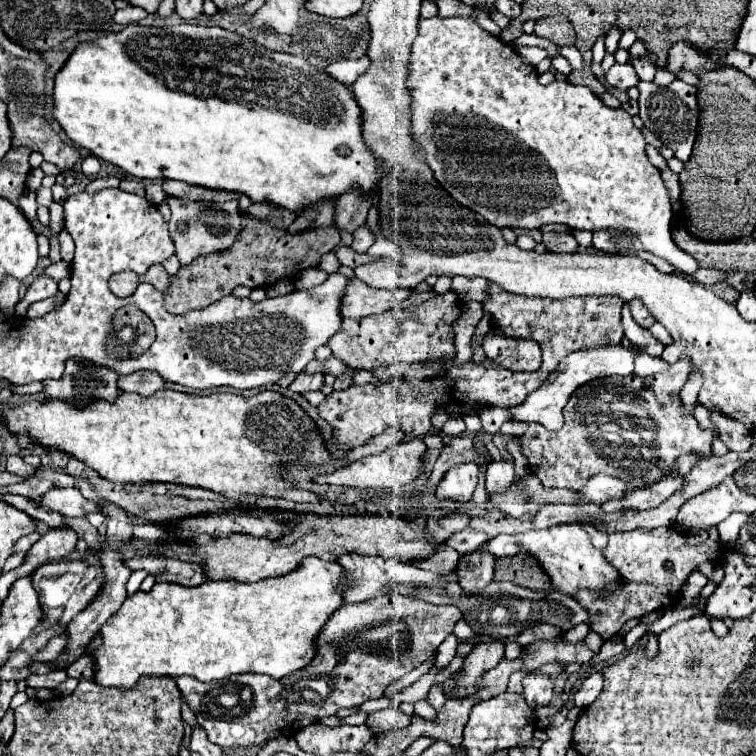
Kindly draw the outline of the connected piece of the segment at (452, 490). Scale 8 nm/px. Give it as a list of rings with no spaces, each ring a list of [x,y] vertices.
[[[458,464],[444,476],[434,494],[438,498],[468,502],[478,486],[478,474],[476,464]]]

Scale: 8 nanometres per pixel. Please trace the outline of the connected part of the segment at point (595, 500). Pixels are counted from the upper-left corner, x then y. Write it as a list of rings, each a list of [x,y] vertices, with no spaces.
[[[596,474],[588,478],[588,482],[578,490],[582,502],[580,504],[604,504],[606,500],[620,498],[628,490],[626,482],[618,482],[618,478],[612,478],[608,474]]]

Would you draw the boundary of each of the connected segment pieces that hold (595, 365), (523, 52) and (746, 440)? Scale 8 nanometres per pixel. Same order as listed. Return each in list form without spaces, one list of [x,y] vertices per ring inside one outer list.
[[[606,346],[606,348],[588,348],[582,352],[572,352],[566,358],[562,358],[562,362],[556,366],[556,370],[546,378],[546,382],[534,390],[532,394],[526,396],[526,400],[518,406],[510,408],[512,420],[516,422],[536,422],[542,424],[546,430],[560,430],[564,424],[564,416],[562,416],[562,408],[566,406],[568,398],[572,396],[572,392],[590,382],[590,380],[598,380],[598,378],[608,378],[608,376],[628,376],[634,370],[634,350],[638,350],[636,346],[626,348],[626,346]]]
[[[532,46],[518,48],[518,54],[524,58],[524,62],[530,62],[532,66],[536,66],[540,60],[548,58],[548,52],[546,52],[546,50],[542,50],[542,48],[532,48]]]
[[[710,412],[710,418],[718,428],[718,438],[730,450],[744,452],[752,446],[752,434],[750,434],[750,430],[744,430],[744,426],[740,426],[740,422],[732,422],[730,418],[724,420],[724,414],[716,414],[716,412]]]

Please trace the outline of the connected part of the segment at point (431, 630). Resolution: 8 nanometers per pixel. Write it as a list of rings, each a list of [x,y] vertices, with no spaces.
[[[402,594],[376,596],[372,600],[360,604],[346,604],[334,610],[326,626],[316,636],[316,656],[308,666],[304,666],[304,670],[296,670],[296,674],[288,674],[280,680],[260,674],[238,674],[220,682],[196,682],[196,678],[176,678],[176,684],[212,744],[218,744],[220,748],[260,746],[266,740],[278,738],[282,734],[294,736],[304,726],[314,724],[320,718],[332,716],[340,708],[354,708],[370,698],[380,698],[392,682],[400,680],[404,674],[426,662],[438,650],[438,646],[452,634],[454,624],[460,618],[462,612],[456,606],[436,606]]]

